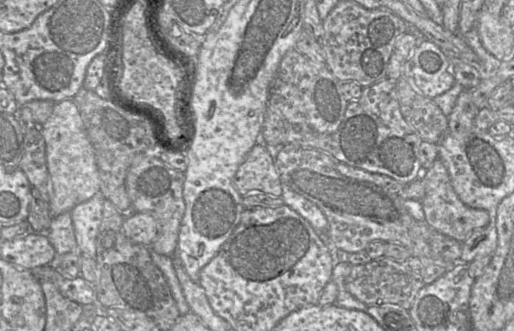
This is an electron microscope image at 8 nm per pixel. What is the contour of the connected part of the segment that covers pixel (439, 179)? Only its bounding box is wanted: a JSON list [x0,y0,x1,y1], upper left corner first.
[421,158,489,243]

